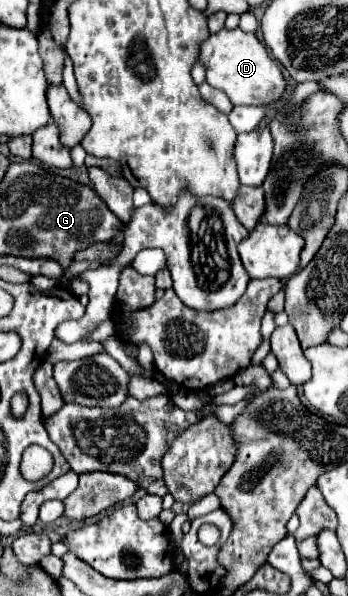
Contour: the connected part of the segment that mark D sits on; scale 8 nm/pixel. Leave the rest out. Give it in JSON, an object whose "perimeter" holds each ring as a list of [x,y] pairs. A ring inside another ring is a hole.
{"perimeter":[[[223,28],[203,40],[199,44],[197,62],[205,66],[207,82],[213,88],[223,90],[235,106],[267,106],[279,100],[285,90],[285,78],[279,70],[279,64],[267,54],[267,48],[257,40],[255,34],[247,34],[239,28]]]}

